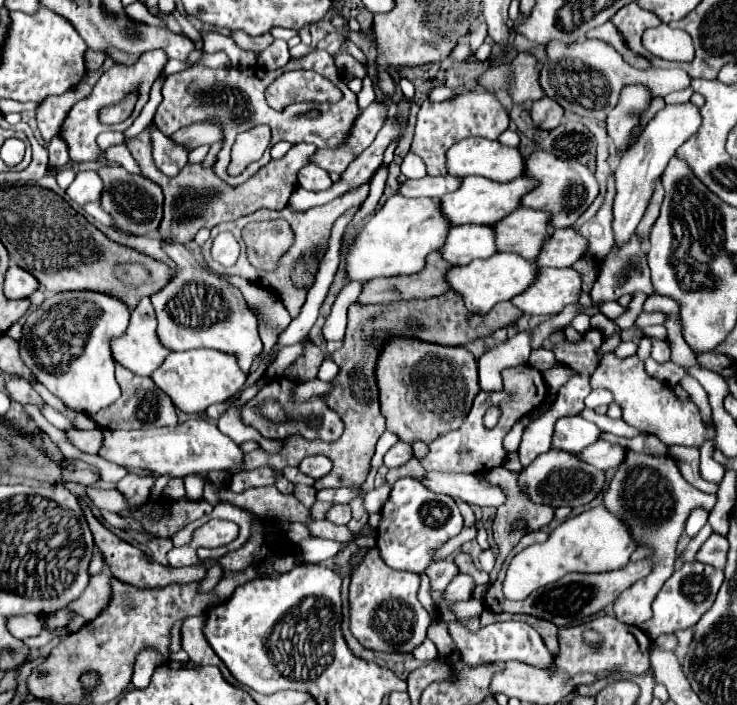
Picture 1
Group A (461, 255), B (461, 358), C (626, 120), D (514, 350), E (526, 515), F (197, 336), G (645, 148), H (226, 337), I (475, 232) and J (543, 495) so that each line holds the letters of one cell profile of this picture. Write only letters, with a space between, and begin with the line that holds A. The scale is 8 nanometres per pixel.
A I
B
C
D
E
F H
G
J

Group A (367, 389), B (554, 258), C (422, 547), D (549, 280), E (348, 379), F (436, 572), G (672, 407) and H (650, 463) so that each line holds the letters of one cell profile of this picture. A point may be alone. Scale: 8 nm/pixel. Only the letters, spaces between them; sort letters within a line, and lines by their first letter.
A E
B
C
D
F
G
H

